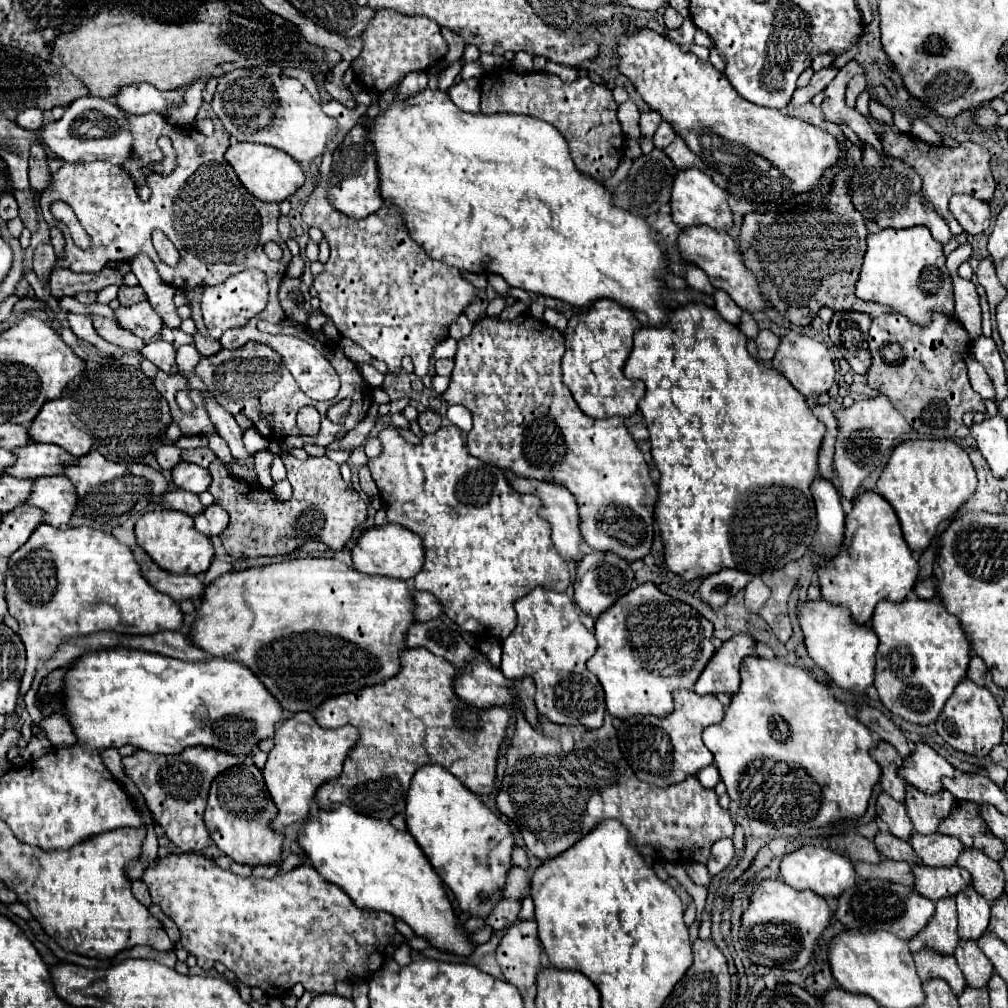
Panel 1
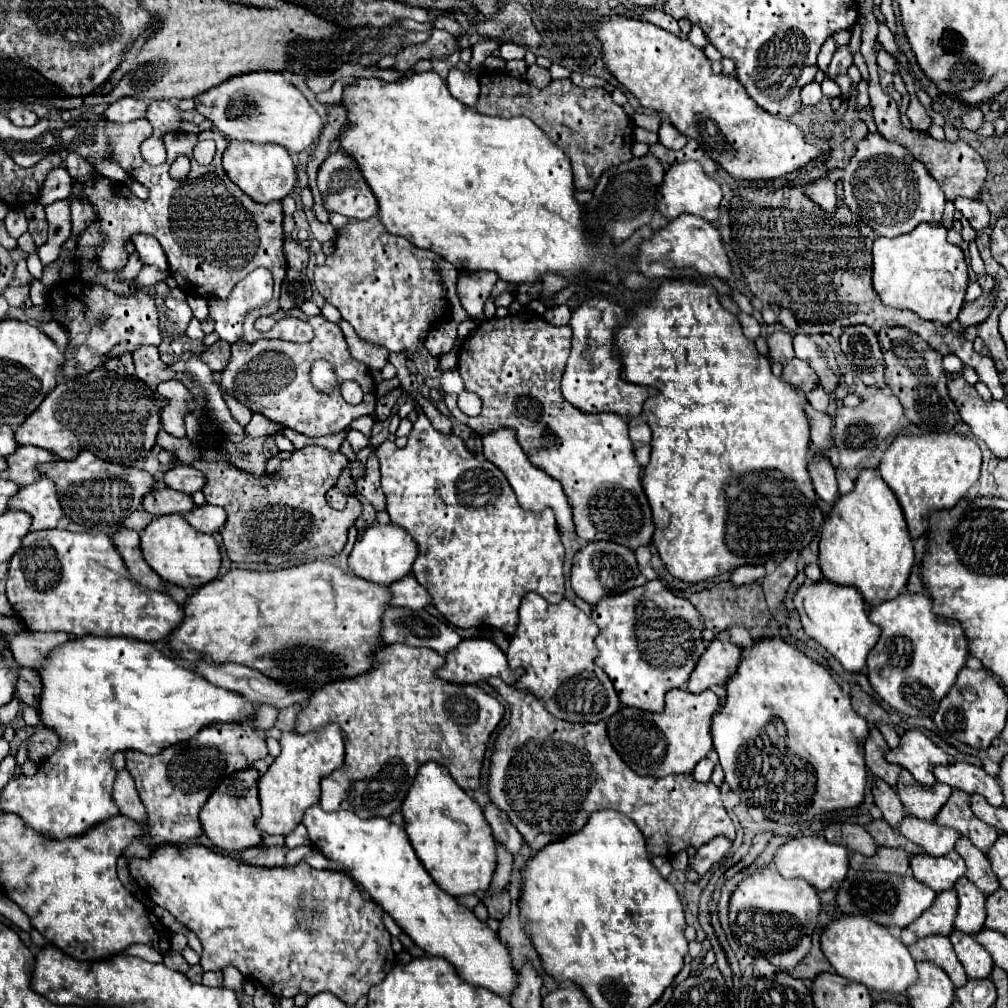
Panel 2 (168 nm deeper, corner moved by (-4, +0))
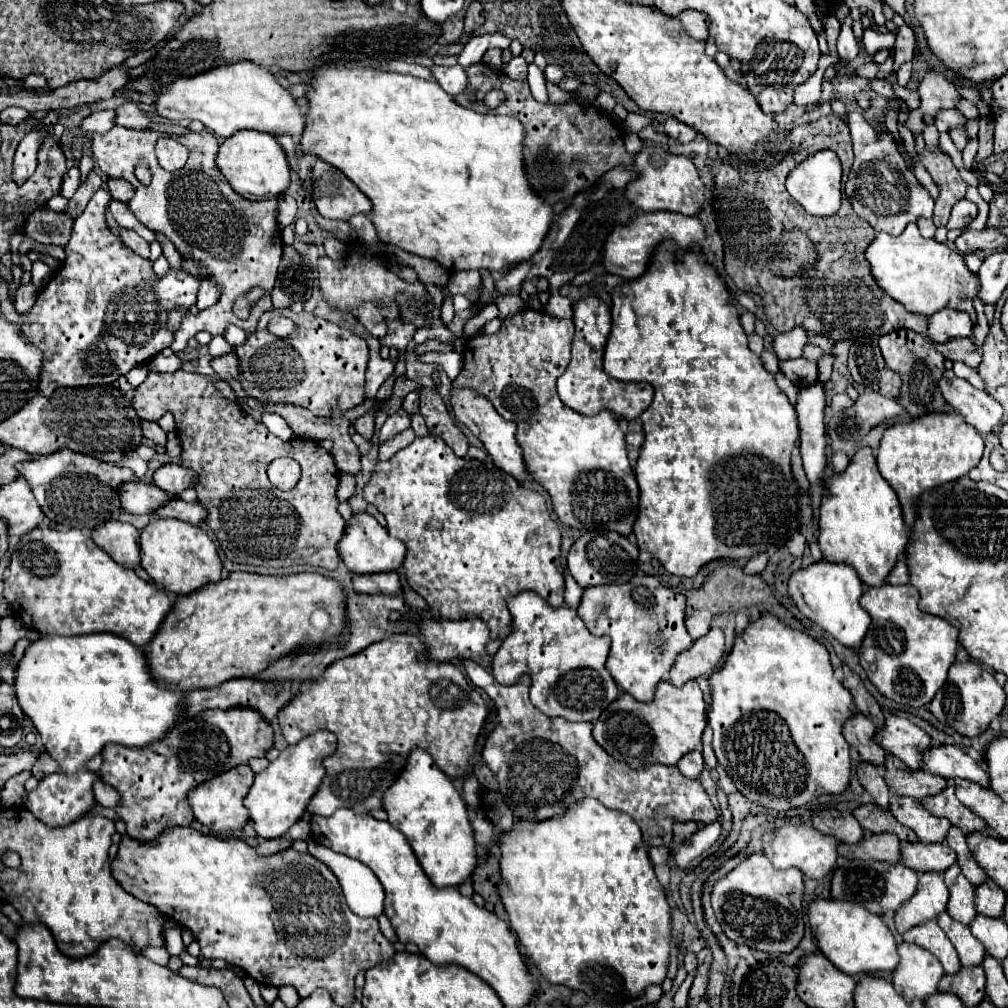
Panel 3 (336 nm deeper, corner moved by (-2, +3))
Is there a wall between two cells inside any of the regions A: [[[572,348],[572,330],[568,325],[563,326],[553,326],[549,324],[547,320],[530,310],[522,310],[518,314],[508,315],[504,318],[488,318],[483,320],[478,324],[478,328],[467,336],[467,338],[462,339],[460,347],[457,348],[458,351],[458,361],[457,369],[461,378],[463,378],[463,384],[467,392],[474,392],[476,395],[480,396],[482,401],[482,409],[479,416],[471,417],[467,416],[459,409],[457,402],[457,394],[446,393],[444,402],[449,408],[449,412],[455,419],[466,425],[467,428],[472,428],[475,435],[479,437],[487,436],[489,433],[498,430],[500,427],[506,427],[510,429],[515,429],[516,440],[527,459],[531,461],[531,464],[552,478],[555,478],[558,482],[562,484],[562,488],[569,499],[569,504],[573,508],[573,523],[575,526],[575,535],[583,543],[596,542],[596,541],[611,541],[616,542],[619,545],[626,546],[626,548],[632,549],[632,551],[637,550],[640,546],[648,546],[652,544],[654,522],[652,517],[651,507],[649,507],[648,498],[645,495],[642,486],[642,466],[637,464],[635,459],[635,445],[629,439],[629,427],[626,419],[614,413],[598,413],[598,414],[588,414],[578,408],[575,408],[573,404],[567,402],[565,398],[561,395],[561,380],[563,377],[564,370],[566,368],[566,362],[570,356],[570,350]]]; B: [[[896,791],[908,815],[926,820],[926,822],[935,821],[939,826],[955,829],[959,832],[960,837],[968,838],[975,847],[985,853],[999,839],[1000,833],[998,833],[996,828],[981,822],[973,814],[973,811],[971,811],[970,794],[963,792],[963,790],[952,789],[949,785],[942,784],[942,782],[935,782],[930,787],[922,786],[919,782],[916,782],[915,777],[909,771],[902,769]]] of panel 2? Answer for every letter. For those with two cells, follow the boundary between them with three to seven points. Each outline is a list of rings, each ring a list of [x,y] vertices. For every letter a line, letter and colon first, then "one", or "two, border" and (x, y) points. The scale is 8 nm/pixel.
A: one
B: two, border (952, 789), (946, 802), (936, 814), (935, 820)

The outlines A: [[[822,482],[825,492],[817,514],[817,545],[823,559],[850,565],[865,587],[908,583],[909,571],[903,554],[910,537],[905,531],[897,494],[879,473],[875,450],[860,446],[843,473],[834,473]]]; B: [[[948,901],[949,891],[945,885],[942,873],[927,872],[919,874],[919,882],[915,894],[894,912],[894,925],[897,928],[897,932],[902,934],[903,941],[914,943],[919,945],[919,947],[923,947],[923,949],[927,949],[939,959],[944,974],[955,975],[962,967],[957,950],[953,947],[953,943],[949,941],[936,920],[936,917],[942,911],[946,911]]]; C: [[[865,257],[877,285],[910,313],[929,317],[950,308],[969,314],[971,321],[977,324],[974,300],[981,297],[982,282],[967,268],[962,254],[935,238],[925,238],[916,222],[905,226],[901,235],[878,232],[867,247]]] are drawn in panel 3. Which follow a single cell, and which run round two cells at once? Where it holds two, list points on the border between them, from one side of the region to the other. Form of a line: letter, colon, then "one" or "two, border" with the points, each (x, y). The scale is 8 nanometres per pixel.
A: two, border (902, 555), (888, 572), (885, 579), (886, 582)
B: two, border (935, 919), (925, 920), (911, 928), (907, 928), (901, 933)
C: one

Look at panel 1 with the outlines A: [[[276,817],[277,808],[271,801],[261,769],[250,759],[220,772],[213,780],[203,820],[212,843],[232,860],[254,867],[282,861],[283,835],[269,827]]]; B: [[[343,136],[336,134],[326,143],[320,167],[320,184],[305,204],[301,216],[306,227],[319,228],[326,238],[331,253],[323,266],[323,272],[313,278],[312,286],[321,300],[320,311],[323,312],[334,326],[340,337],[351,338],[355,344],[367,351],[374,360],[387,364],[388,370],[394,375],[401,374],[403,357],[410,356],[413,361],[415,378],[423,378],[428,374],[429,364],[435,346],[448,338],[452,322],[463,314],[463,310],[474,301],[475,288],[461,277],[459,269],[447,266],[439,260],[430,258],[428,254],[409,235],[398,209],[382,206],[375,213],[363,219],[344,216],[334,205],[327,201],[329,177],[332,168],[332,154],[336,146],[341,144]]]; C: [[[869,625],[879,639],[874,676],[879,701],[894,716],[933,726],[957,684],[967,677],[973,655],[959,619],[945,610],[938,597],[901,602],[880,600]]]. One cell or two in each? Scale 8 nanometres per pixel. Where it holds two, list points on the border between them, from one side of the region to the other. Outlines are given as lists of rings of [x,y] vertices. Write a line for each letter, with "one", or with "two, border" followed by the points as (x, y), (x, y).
A: one
B: one
C: one

